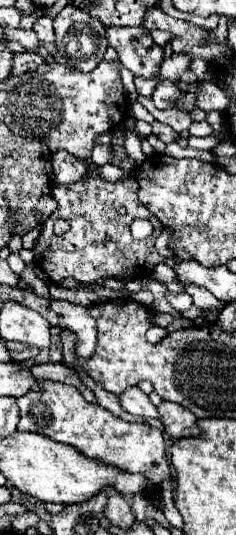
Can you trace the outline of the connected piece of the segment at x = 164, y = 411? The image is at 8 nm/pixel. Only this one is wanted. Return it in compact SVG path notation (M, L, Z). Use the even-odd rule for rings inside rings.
M163 400L157 406L159 414L161 414L161 422L165 426L165 434L173 440L179 438L187 438L187 436L199 436L201 430L197 428L197 418L191 410L187 410L185 406L179 406L175 402L167 402Z

